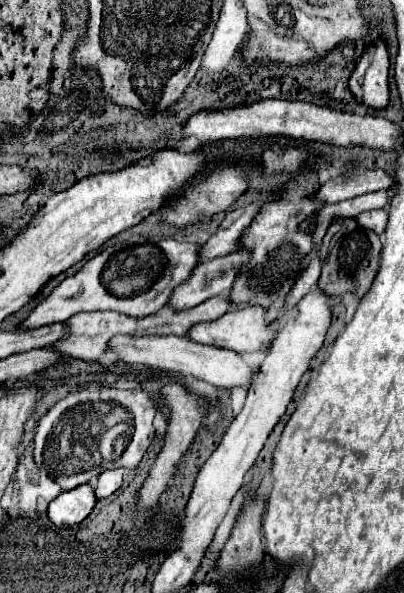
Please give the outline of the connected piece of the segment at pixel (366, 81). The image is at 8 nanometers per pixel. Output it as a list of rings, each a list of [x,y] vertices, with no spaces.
[[[384,42],[368,46],[350,78],[350,90],[358,102],[374,108],[388,104],[388,52]]]

